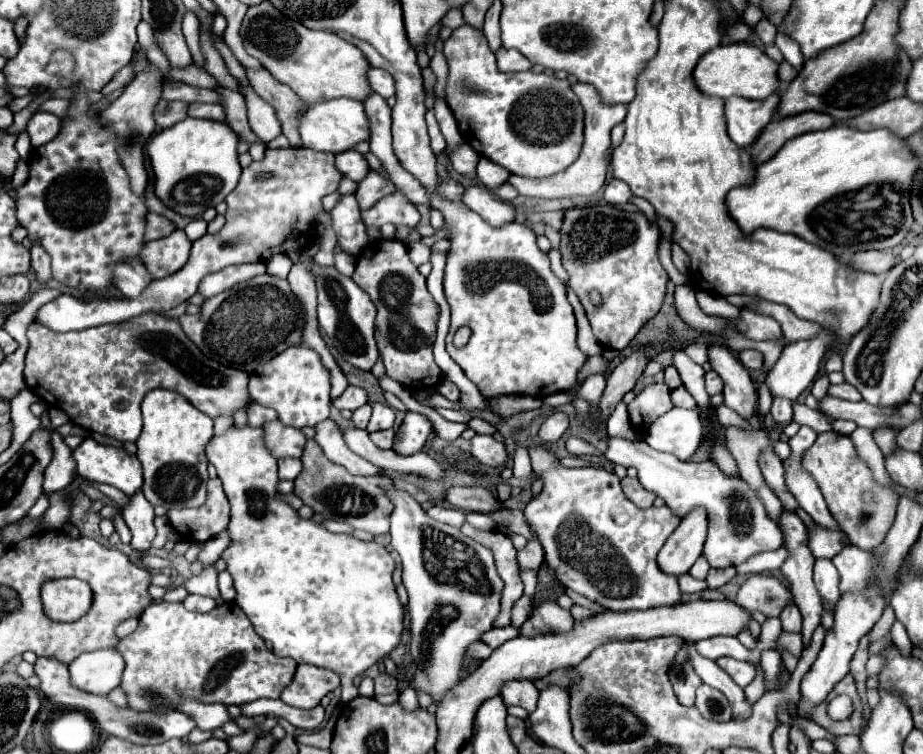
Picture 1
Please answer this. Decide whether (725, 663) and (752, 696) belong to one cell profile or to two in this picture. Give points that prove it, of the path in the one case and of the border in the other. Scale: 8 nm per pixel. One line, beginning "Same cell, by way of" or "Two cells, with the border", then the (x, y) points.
Two cells, with the border (744, 689), (755, 679), (755, 676), (757, 675), (757, 670), (754, 666), (754, 663)

